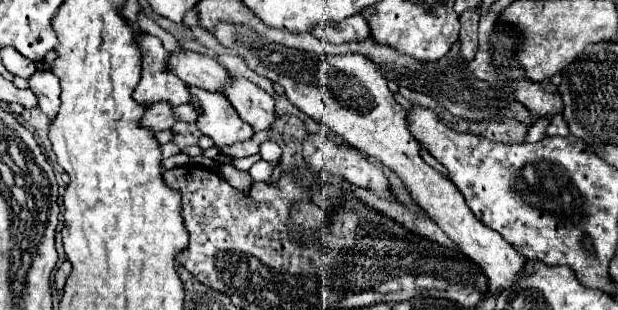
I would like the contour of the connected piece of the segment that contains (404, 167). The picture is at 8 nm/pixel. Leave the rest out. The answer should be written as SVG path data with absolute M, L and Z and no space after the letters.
M218 23L214 37L220 45L236 51L244 59L248 69L280 83L286 91L288 101L298 107L308 117L324 123L330 131L340 135L358 151L378 159L382 165L400 175L412 193L412 199L430 215L430 219L458 245L458 249L474 261L488 279L490 293L506 291L522 275L528 259L510 247L508 241L500 239L496 231L484 227L460 195L458 187L442 177L436 169L424 163L420 157L420 145L410 135L406 125L406 111L394 101L394 95L386 87L384 75L360 53L346 55L318 55L302 49L292 49L286 45L264 41L246 25Z

